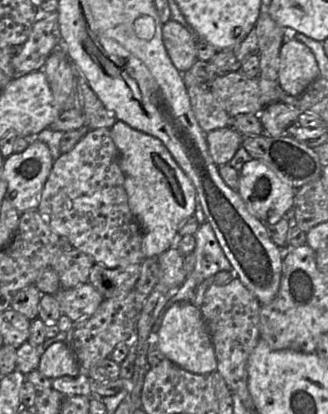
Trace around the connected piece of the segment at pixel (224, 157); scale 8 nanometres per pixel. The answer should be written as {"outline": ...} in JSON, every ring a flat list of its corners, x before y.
{"outline":[[232,127,220,128,206,134,209,153,216,165,229,163,242,145,243,135]]}

